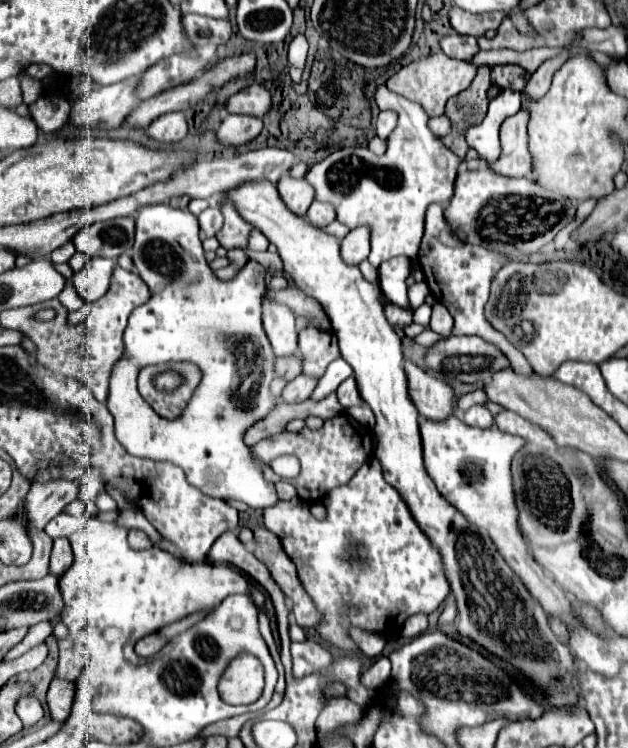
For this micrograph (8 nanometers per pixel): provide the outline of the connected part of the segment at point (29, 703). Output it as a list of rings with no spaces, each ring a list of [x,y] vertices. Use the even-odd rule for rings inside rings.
[[[21,697],[17,701],[17,715],[19,715],[21,723],[23,723],[23,729],[33,727],[41,719],[39,701],[35,697]]]

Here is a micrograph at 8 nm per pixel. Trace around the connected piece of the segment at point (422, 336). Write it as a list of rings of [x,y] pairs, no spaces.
[[[425,329],[423,333],[419,333],[417,337],[413,337],[413,341],[415,343],[419,343],[419,345],[423,345],[423,347],[431,347],[435,341],[439,341],[439,339],[443,339],[443,337],[439,337],[439,335],[435,335],[431,329]]]

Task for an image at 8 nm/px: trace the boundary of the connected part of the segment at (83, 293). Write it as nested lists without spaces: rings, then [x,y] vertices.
[[[103,257],[87,259],[85,267],[79,273],[73,273],[71,285],[85,303],[93,303],[105,295],[109,289],[109,279],[113,273],[113,261]]]

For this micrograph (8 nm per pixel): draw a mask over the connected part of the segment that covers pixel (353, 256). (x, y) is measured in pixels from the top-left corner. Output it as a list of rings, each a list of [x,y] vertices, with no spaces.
[[[357,227],[341,241],[341,259],[347,265],[359,265],[369,255],[369,229]]]

